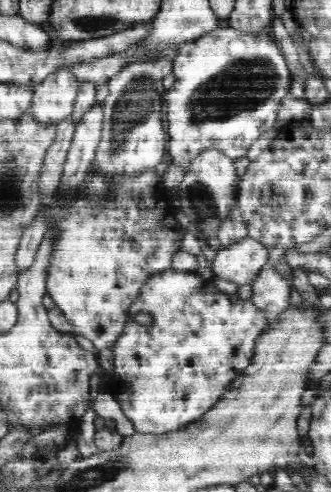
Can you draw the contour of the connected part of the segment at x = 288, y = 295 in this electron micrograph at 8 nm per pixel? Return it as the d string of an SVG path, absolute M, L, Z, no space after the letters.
M278 246L270 248L267 264L253 280L253 286L244 291L246 299L249 298L253 306L271 316L283 312L295 294L292 274L291 278L285 278L274 269L274 264L282 259L285 252Z

